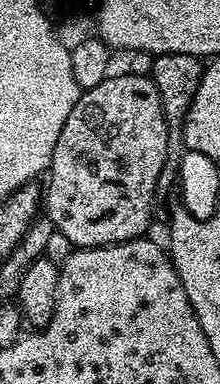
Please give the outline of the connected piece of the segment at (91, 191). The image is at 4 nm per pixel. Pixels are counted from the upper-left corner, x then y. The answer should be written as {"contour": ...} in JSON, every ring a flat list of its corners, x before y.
{"contour":[[125,73,122,77,111,75,99,87,84,90,80,99,71,107,63,131,59,131,59,143,55,143,53,158,47,170,49,186,43,189,43,213,62,232,73,247,90,249,104,245,118,245,136,237,144,237,150,231,149,216,155,213,153,192,167,159,169,128,163,115,163,103,159,99,159,87,152,76,141,73]]}

